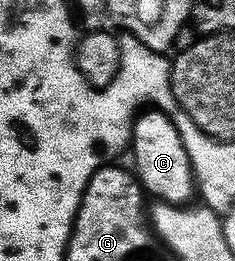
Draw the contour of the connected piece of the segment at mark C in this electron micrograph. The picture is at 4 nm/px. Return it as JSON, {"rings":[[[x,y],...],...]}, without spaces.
{"rings":[[[156,108],[139,113],[133,120],[130,153],[134,158],[135,175],[141,187],[155,199],[177,206],[185,205],[194,194],[194,171],[188,149],[183,144],[171,117]]]}

